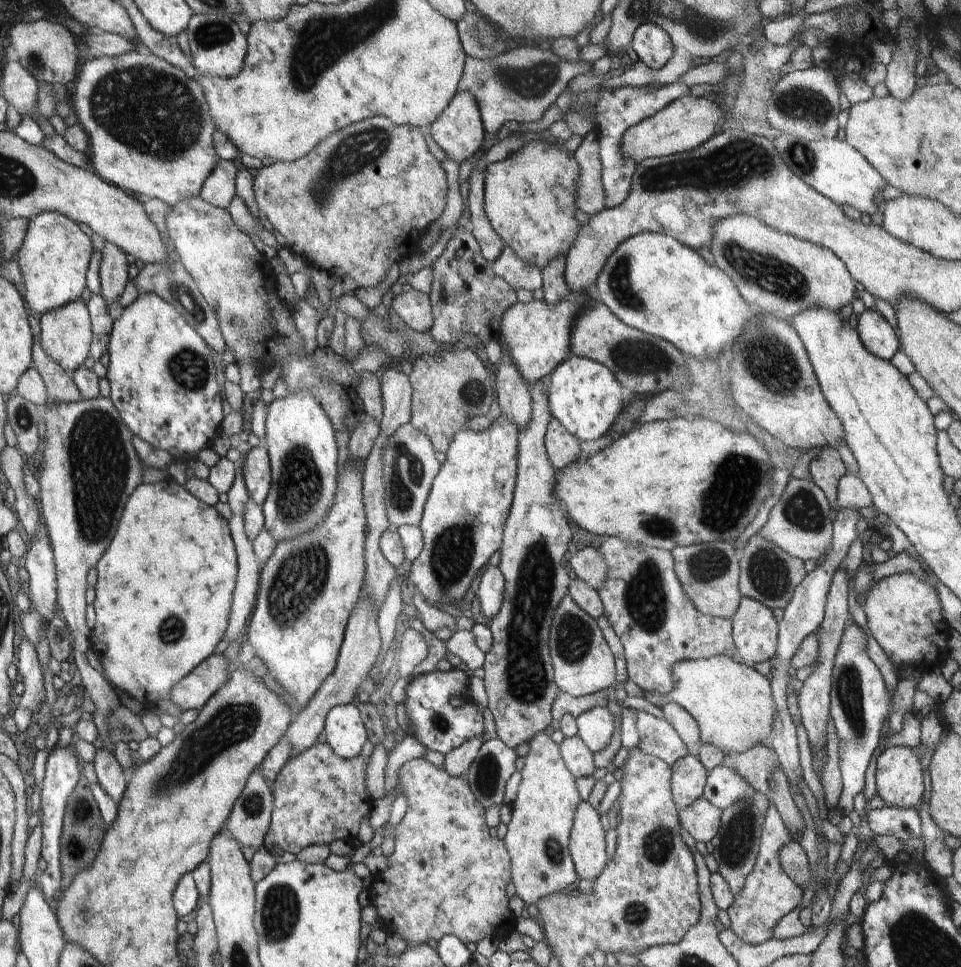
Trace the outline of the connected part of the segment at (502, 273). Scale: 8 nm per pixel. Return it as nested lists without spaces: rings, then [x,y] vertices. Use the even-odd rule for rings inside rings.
[[[505,246],[502,254],[492,263],[492,270],[516,291],[528,290],[534,293],[543,288],[543,271],[518,258],[510,246]]]

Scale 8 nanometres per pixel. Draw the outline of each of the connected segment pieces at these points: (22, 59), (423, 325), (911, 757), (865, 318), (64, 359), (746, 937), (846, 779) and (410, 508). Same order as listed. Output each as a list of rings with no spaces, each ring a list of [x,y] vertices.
[[[32,19],[30,22],[18,22],[10,30],[10,46],[17,52],[18,62],[37,82],[60,84],[69,89],[74,84],[79,68],[80,47],[76,36],[68,28],[44,20]]]
[[[405,287],[393,298],[390,308],[412,330],[420,333],[431,331],[434,318],[428,295],[414,288]]]
[[[892,746],[878,756],[876,790],[886,806],[918,808],[924,789],[920,756],[912,748]]]
[[[866,309],[858,318],[856,332],[864,348],[880,360],[890,362],[901,346],[892,326],[874,309]]]
[[[82,298],[42,314],[38,318],[38,325],[40,344],[42,344],[44,352],[48,354],[48,358],[52,358],[62,370],[66,370],[70,374],[84,366],[84,361],[89,358],[92,326],[87,305]]]
[[[772,798],[769,800],[770,806],[764,828],[762,828],[762,838],[755,866],[752,873],[748,874],[740,894],[733,896],[732,906],[727,909],[732,932],[750,945],[760,945],[773,939],[774,929],[779,921],[800,905],[803,898],[802,888],[784,872],[778,856],[780,856],[782,846],[786,846],[786,842],[800,841],[804,832],[792,834],[790,830],[787,830],[782,818],[778,815],[774,800]]]
[[[850,622],[850,626],[843,631],[831,673],[830,714],[840,739],[838,753],[843,785],[838,810],[847,816],[854,814],[854,798],[865,788],[866,771],[879,746],[881,729],[890,719],[890,705],[896,692],[887,690],[880,670],[868,656],[867,637],[868,634],[856,623]]]
[[[411,423],[402,424],[388,438],[382,456],[382,478],[384,478],[384,508],[390,524],[398,528],[404,525],[419,527],[424,506],[440,468],[430,438],[420,434]]]

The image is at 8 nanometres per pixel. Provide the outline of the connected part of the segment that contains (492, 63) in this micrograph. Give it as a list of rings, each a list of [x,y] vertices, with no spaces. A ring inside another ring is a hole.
[[[534,46],[508,50],[492,60],[476,60],[467,56],[457,92],[468,90],[474,94],[486,132],[484,146],[488,150],[498,141],[498,131],[505,126],[504,122],[538,122],[545,111],[556,103],[569,82],[580,74],[592,72],[592,66],[582,60],[563,60],[552,50],[541,50],[541,47]]]

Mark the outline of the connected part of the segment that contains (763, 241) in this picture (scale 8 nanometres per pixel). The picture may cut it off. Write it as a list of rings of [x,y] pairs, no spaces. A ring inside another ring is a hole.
[[[732,214],[716,224],[710,244],[715,264],[724,270],[748,304],[791,321],[802,310],[824,306],[839,312],[855,300],[856,280],[840,258],[826,248],[782,234],[748,214]]]

